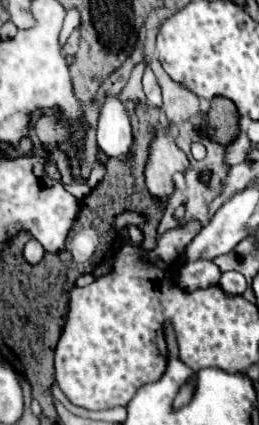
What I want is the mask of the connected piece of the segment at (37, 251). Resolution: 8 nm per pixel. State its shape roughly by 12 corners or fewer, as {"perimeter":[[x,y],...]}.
{"perimeter":[[37,240],[25,244],[23,256],[29,264],[43,260],[43,246]]}

